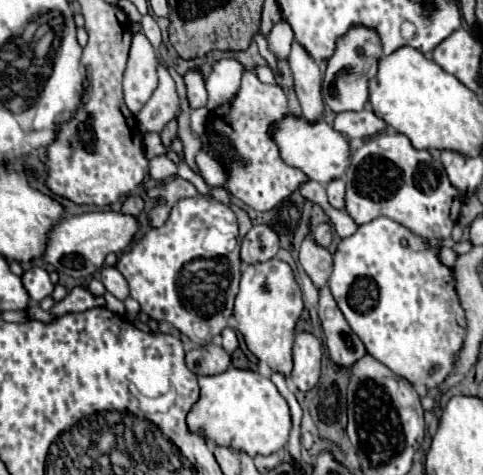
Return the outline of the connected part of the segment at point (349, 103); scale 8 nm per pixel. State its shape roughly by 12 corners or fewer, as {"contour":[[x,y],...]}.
{"contour":[[373,28],[337,38],[323,78],[333,112],[363,110],[383,54]]}

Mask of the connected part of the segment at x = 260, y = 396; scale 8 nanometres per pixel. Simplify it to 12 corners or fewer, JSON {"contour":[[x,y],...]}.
{"contour":[[199,376],[187,428],[251,458],[279,452],[291,414],[269,378]]}

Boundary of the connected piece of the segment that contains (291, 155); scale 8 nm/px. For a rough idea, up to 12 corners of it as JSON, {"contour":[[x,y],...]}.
{"contour":[[287,112],[269,126],[285,164],[321,184],[351,150],[325,120]]}

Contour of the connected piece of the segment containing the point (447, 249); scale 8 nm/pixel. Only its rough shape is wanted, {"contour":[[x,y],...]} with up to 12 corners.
{"contour":[[451,246],[437,248],[441,264],[453,268],[457,254]]}

